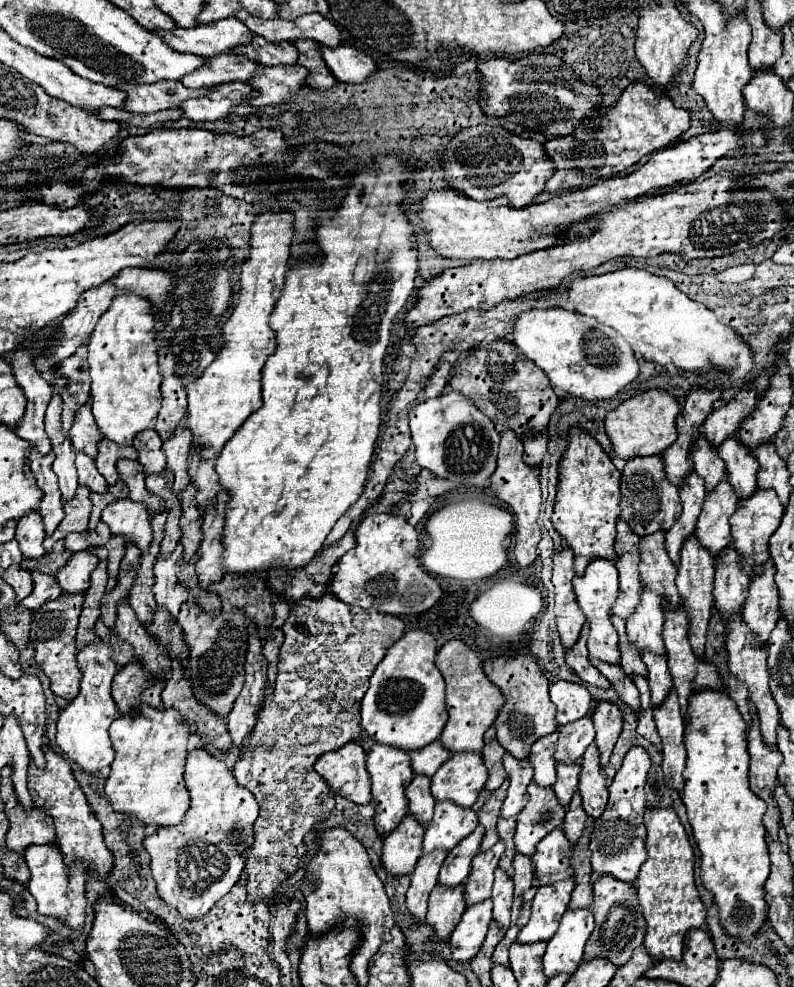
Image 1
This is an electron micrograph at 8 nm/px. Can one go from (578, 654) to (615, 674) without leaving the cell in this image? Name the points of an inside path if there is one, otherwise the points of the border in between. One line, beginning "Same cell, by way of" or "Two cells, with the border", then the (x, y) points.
Two cells, with the border (589, 657), (589, 661), (610, 681), (611, 685)

